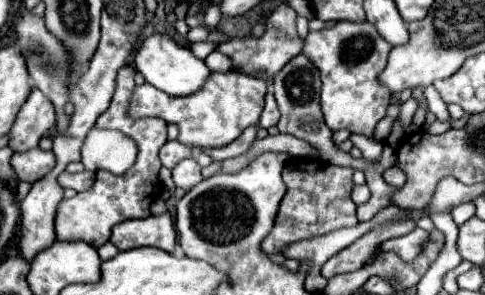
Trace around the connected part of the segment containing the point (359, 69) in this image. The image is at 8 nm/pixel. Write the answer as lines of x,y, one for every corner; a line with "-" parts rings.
336,22
330,28
310,32
304,38
302,54
316,64
322,78
322,112
332,130
350,130
352,134
372,136
378,120
384,118
390,106
390,90
378,82
378,74
386,68
386,58
392,46
376,32
374,24
364,22

